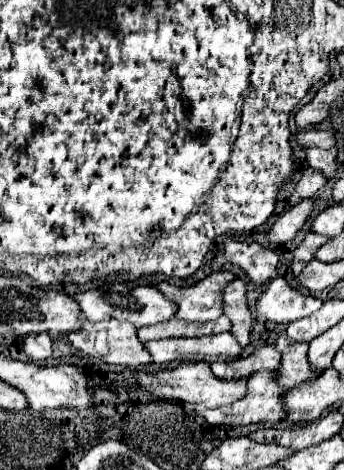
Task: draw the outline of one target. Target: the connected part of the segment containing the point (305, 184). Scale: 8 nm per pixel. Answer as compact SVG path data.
M304 169L304 171L302 171L302 179L296 183L294 193L288 197L288 203L290 203L290 205L296 205L296 203L300 203L300 201L306 199L306 197L316 195L316 193L326 185L326 181L328 181L328 179L326 179L322 173L312 171L312 169Z

